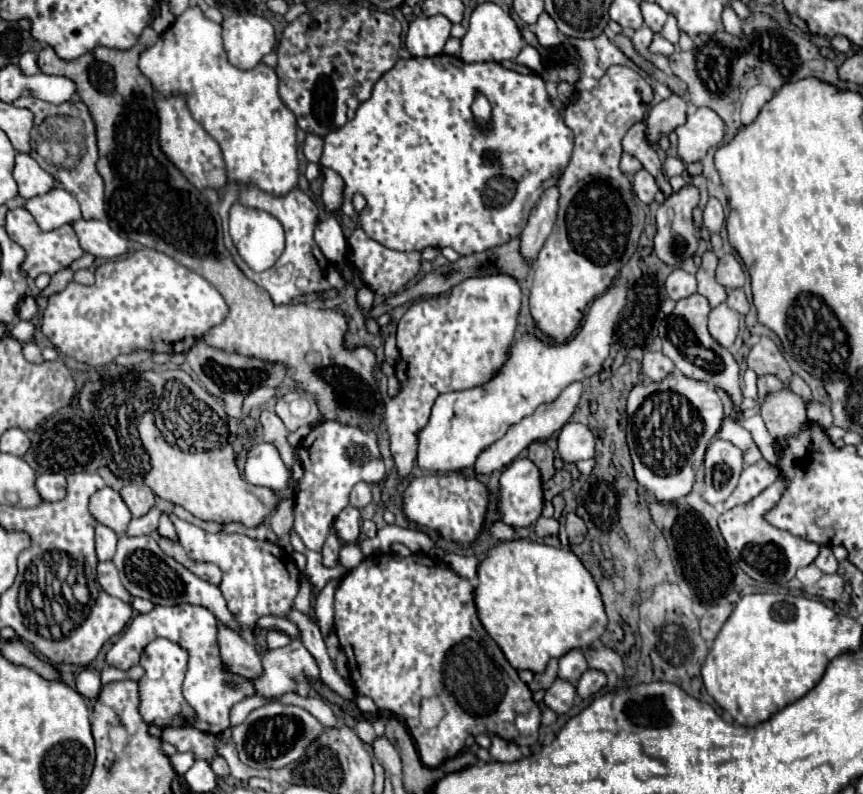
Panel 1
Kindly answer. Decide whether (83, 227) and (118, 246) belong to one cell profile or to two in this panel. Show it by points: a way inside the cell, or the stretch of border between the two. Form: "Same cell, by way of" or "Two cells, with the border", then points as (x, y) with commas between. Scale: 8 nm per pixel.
Same cell, by way of (99, 239)

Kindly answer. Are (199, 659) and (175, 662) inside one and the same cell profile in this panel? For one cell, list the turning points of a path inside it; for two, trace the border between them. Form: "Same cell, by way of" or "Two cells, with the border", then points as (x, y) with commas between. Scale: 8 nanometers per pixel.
Two cells, with the border (162, 638), (169, 639), (172, 643), (177, 643), (188, 652), (189, 659), (182, 689)

